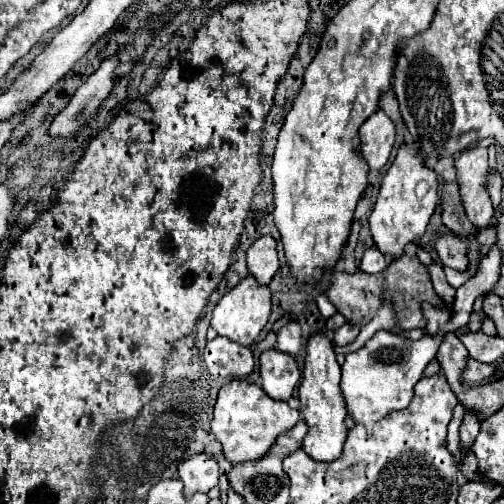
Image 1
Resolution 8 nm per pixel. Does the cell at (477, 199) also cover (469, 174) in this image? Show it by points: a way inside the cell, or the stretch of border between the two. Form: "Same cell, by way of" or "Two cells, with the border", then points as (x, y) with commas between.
Same cell, by way of (473, 187)

